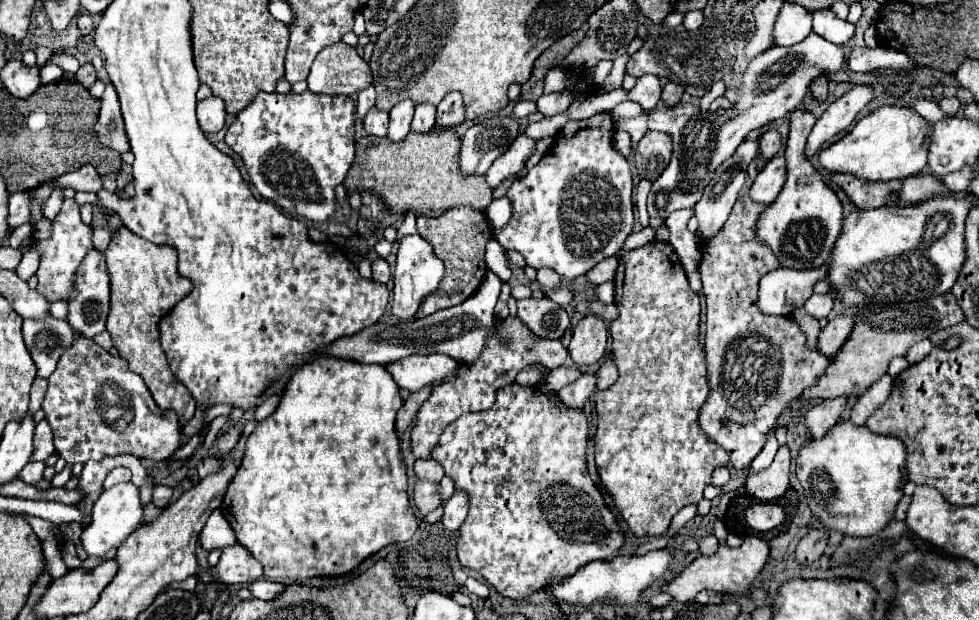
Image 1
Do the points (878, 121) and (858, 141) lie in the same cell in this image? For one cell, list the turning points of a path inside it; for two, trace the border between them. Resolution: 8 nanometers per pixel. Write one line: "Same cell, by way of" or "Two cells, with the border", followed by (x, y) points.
Same cell, by way of (867, 147)

